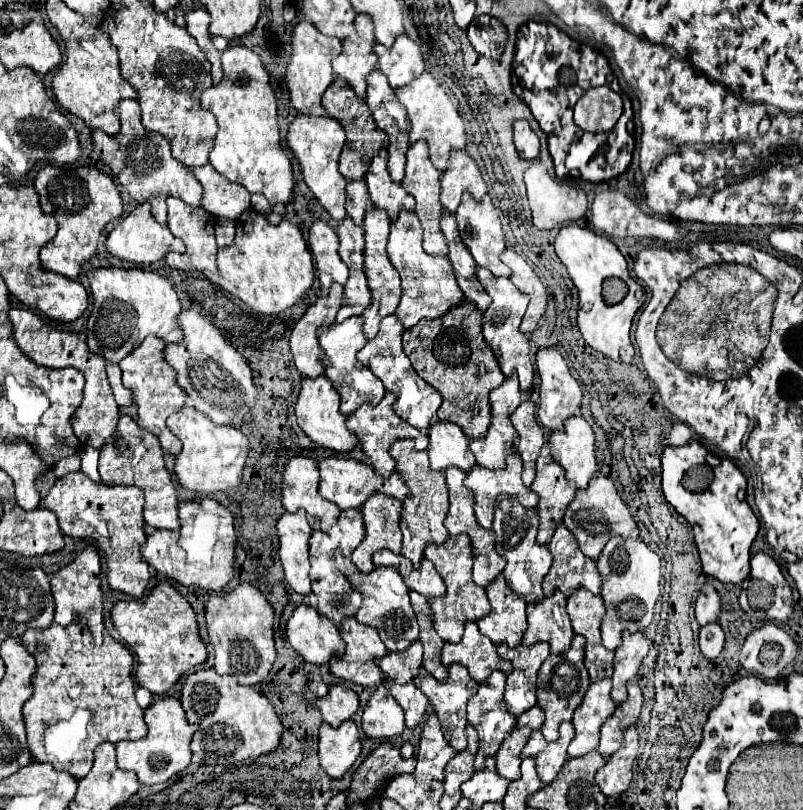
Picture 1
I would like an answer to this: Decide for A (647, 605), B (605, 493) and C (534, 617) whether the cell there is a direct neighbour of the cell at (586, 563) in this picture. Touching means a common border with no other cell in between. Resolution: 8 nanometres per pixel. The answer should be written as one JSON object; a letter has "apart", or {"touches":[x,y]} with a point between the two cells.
{"A":{"touches":[599,574]},"B":{"touches":[577,541]},"C":{"touches":[555,591]}}

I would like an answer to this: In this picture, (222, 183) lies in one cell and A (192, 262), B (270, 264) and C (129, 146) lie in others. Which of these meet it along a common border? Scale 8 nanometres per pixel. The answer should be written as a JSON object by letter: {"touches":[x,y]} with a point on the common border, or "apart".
{"A":{"touches":[209,213]},"B":{"touches":[242,212]},"C":{"touches":[197,182]}}

